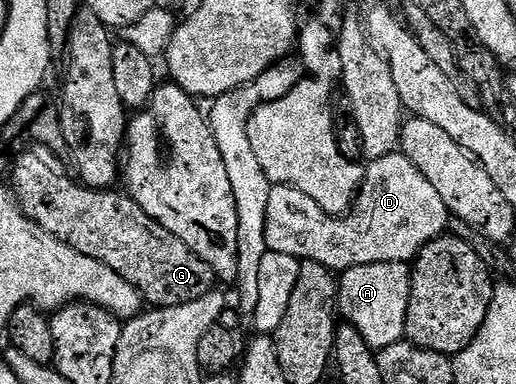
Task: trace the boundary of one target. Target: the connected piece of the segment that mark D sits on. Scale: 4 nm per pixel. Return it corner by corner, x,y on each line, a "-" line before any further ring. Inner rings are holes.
398,151
369,161
365,165
365,178
357,192
357,200
352,209
342,217
332,217
311,195
303,195
303,191
295,191
290,185
274,185
271,199
267,199
267,247
270,253
279,255
295,255
307,261
323,263
323,267
334,271
344,271
351,267
363,267
367,263
412,262
417,252
427,243
446,232
451,214
449,208
439,199
439,191
427,183
427,179

